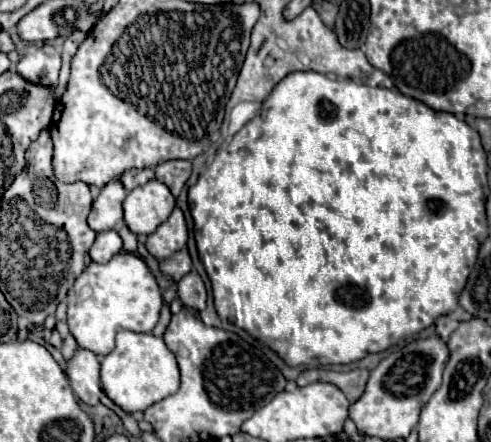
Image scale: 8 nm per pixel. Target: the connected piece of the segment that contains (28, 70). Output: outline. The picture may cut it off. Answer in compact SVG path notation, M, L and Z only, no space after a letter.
M43 45L33 53L27 53L17 63L17 71L27 81L39 81L43 85L55 85L61 67L61 55L55 47Z

